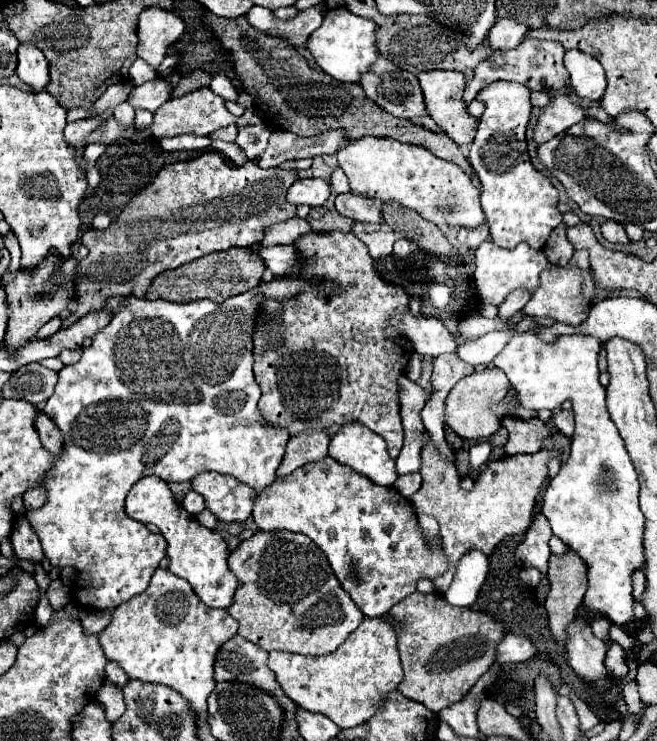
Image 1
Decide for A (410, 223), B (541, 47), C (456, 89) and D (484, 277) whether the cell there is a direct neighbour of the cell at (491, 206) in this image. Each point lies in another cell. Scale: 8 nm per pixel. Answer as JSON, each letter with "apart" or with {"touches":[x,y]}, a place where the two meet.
{"A":"apart","B":{"touches":[503,80]},"C":{"touches":[475,133]},"D":{"touches":[515,245]}}

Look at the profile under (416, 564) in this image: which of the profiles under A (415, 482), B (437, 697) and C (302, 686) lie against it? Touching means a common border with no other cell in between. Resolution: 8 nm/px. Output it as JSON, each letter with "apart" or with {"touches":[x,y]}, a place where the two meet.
{"A":{"touches":[399,493]},"B":{"touches":[401,599]},"C":{"touches":[372,618]}}

